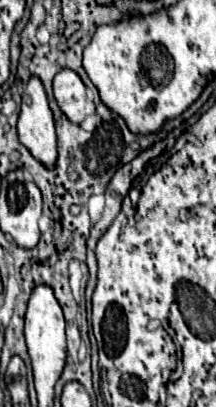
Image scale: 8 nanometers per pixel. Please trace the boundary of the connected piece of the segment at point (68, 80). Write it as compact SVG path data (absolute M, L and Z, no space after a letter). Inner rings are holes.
M62 69L54 77L54 99L64 115L74 121L82 123L88 115L96 111L94 103L86 97L86 85L80 75L72 69Z

